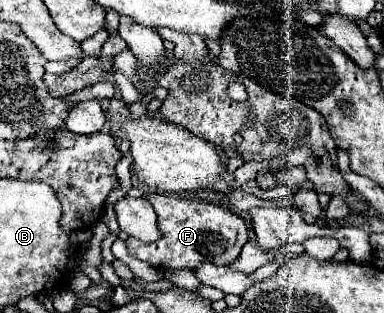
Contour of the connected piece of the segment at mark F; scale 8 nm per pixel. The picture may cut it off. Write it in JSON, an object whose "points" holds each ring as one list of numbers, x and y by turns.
{"points":[[148,194,146,198,152,202,158,214,158,226,162,238,152,244,144,244,140,240,128,238,126,246,134,258,144,260,156,268,194,270,202,262,228,264,240,254,244,242,248,240,248,230,244,220,216,204,204,200,182,200,176,194]]}

